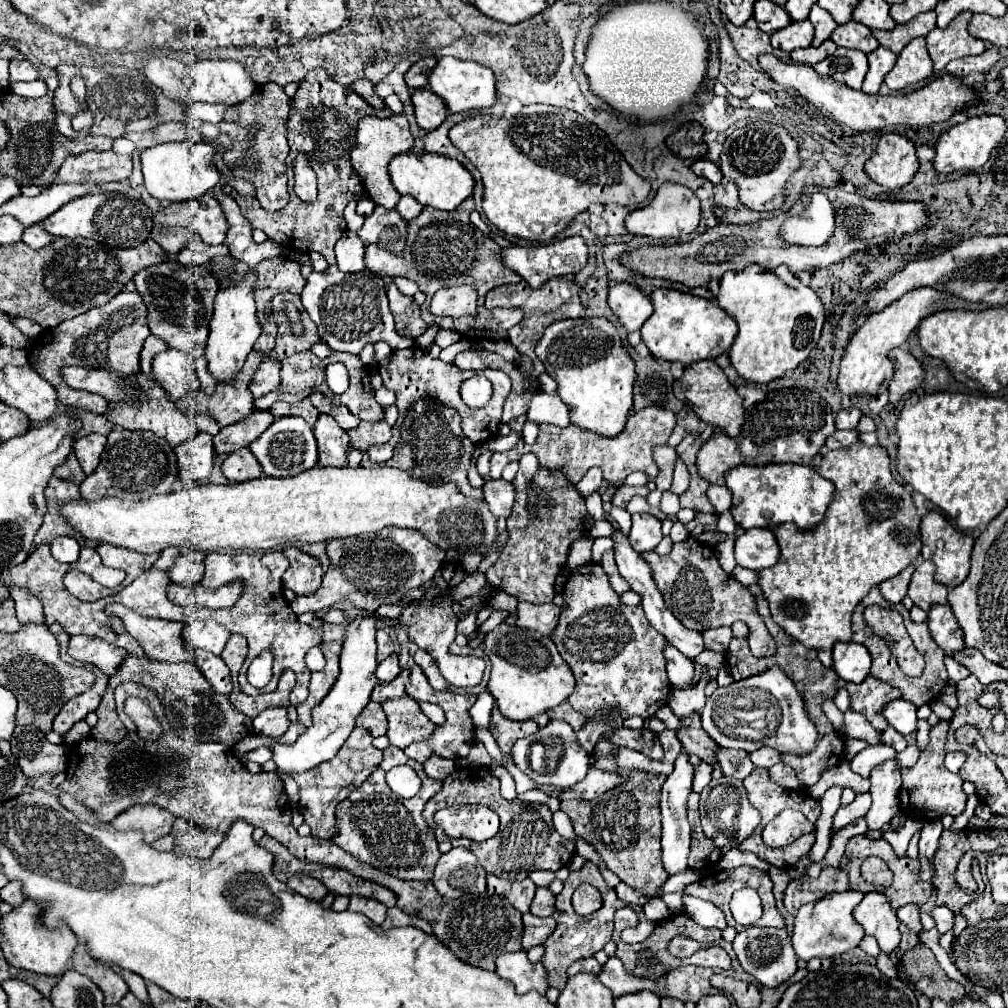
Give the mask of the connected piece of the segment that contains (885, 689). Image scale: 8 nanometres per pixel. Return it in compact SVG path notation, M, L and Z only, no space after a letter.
M868 675L860 685L848 683L846 685L850 693L850 707L856 713L862 713L876 729L884 731L888 727L888 721L884 717L884 707L900 697L898 689L892 689L890 685L884 685L882 681Z

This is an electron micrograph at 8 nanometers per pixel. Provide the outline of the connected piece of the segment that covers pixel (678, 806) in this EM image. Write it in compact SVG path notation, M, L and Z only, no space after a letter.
M680 753L680 757L674 761L674 771L668 775L668 779L662 785L662 863L664 869L674 875L678 871L684 871L686 857L690 851L690 823L686 819L686 803L688 795L692 793L692 781L694 781L694 767L688 763L688 753Z

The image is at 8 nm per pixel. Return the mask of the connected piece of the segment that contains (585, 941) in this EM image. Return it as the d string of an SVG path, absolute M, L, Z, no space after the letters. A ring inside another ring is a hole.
M586 861L580 871L572 871L572 873L570 873L570 877L564 881L564 889L556 895L556 909L558 909L558 911L554 911L554 915L552 915L552 917L556 919L556 929L554 929L554 933L552 933L552 935L546 939L546 943L544 943L544 949L546 949L546 951L544 951L542 963L544 963L544 967L548 969L548 985L550 985L550 987L556 987L556 989L562 991L564 985L566 985L566 981L568 981L568 979L566 979L566 969L568 969L574 961L578 961L578 959L582 959L582 957L592 957L596 951L604 949L604 945L612 939L614 913L616 913L618 909L622 909L622 905L624 905L624 903L616 897L616 891L606 885L606 881L602 879L602 875L600 875L600 871L598 871L598 867L596 867L594 863ZM582 883L596 885L600 893L602 893L602 899L604 899L602 907L600 907L596 913L588 915L588 917L576 915L574 909L572 909L572 905L570 905L570 897L572 897L574 889L576 889L578 885L582 885Z

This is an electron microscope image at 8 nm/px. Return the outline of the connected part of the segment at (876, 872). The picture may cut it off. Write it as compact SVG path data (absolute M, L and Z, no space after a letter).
M870 856L862 863L862 877L875 886L889 887L892 884L893 874L882 859Z

